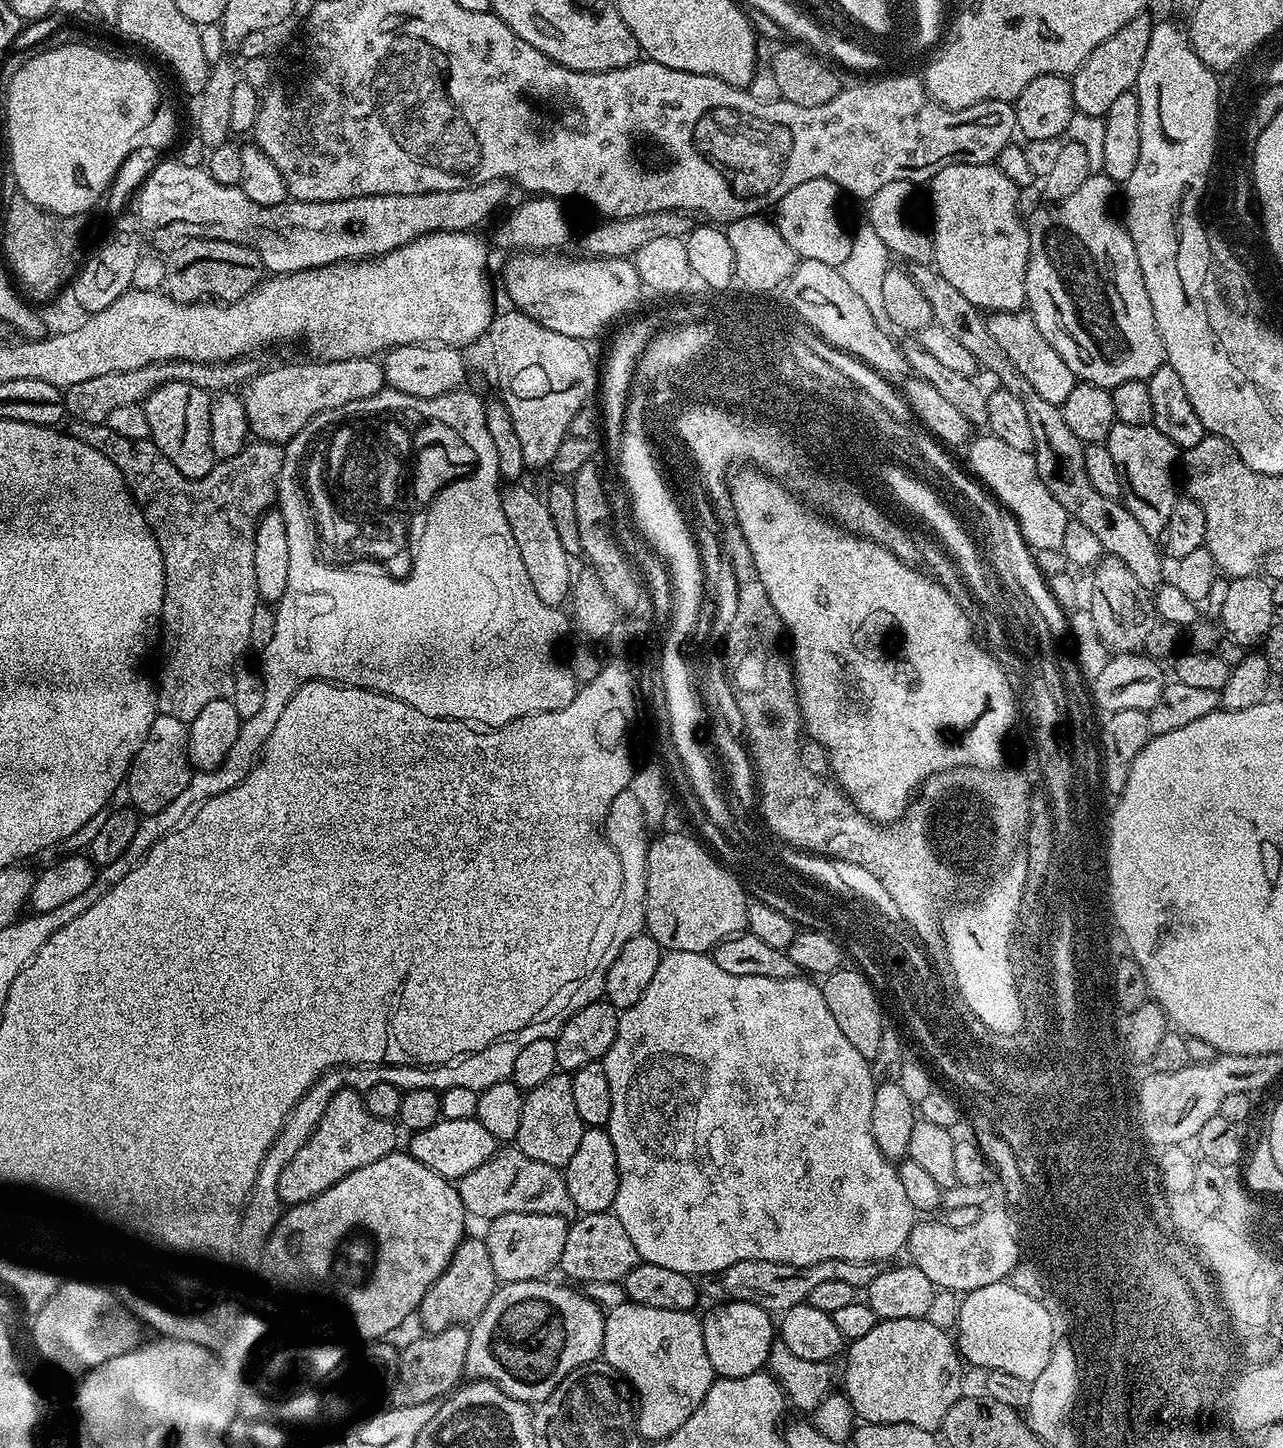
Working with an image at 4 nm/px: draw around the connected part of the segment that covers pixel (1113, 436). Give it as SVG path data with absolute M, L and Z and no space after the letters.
M1118 422L1110 430L1106 443L1118 470L1122 503L1128 507L1130 514L1134 514L1134 518L1138 518L1138 523L1149 535L1159 537L1167 529L1178 499L1178 484L1172 481L1172 467L1178 464L1178 450L1174 442L1151 424L1126 426Z

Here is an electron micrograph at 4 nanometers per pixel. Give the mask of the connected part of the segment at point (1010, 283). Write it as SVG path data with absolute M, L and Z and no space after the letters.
M955 164L938 170L930 181L932 187L932 228L930 235L934 246L934 267L946 282L970 298L974 307L985 313L1018 312L1026 304L1026 266L1030 258L1028 225L1016 209L1016 199L1022 196L1002 170L991 164Z

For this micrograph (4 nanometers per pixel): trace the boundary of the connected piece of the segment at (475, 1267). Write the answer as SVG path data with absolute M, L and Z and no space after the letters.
M465 1238L456 1247L456 1253L446 1270L426 1290L418 1309L418 1317L424 1323L423 1331L441 1332L450 1326L459 1324L467 1325L476 1320L486 1310L490 1298L494 1298L498 1287L498 1281L494 1274L494 1262L490 1262L490 1250L483 1239L471 1240Z

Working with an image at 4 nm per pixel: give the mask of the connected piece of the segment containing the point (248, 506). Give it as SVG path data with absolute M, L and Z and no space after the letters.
M69 419L67 424L66 431L68 435L78 438L78 442L86 442L90 446L94 446L99 452L106 454L106 458L110 458L110 462L114 462L114 466L118 466L118 470L128 487L128 493L136 499L136 505L142 510L142 514L158 542L162 562L164 563L164 611L162 613L164 665L160 668L160 680L158 676L158 708L163 715L191 722L194 718L198 718L198 714L202 714L202 706L206 706L215 700L226 700L231 697L238 665L241 663L241 661L239 662L240 655L249 651L250 621L254 618L254 610L260 600L258 582L254 578L254 534L256 533L256 524L260 521L261 516L277 503L280 471L284 461L284 448L281 445L267 442L249 442L245 444L243 450L238 454L234 454L234 458L217 460L210 470L210 474L206 474L197 480L187 480L178 470L178 466L174 466L174 462L170 462L170 458L162 455L158 450L158 446L152 444L151 439L135 440L134 438L126 438L122 434L118 434L118 430L114 430L106 422L95 424L94 422Z

